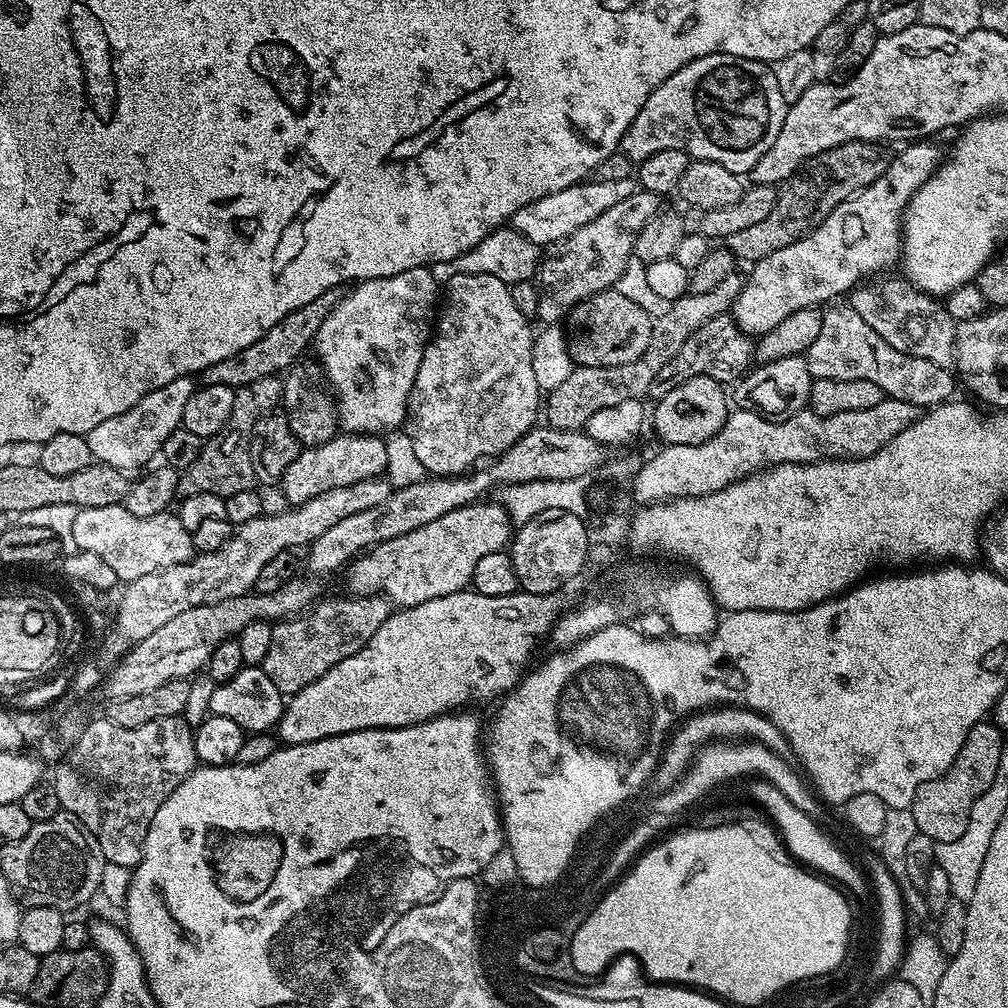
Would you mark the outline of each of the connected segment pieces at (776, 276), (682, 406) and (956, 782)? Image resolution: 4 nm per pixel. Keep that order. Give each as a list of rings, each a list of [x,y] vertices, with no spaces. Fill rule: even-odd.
[[[912,142],[909,148],[904,148],[895,157],[891,157],[888,169],[886,169],[881,176],[878,177],[874,182],[870,182],[870,186],[866,186],[859,192],[854,198],[850,198],[846,202],[842,202],[842,206],[838,206],[830,215],[825,218],[818,227],[816,227],[813,232],[806,234],[798,242],[790,242],[790,246],[782,246],[782,250],[774,250],[774,254],[770,254],[766,258],[755,261],[751,265],[752,273],[747,273],[746,279],[744,281],[744,289],[738,294],[738,298],[733,302],[730,309],[730,315],[733,320],[736,321],[736,325],[742,329],[742,331],[747,332],[749,336],[753,338],[759,338],[765,336],[770,330],[774,330],[774,326],[778,326],[778,322],[783,322],[784,319],[790,318],[790,314],[794,314],[794,310],[806,310],[807,308],[815,308],[817,306],[827,305],[829,302],[827,300],[832,300],[835,296],[840,296],[843,294],[851,293],[852,289],[857,287],[861,283],[860,276],[868,276],[871,272],[880,272],[883,268],[888,268],[892,263],[899,261],[902,256],[902,225],[904,223],[904,211],[908,209],[908,203],[912,200],[912,195],[919,190],[922,185],[930,177],[932,173],[940,167],[942,163],[942,155],[938,149],[932,145],[932,142]]]
[[[699,376],[698,378],[690,378],[686,382],[682,382],[682,386],[670,390],[661,400],[655,401],[654,407],[656,409],[653,412],[651,409],[650,412],[650,428],[656,431],[661,445],[697,444],[698,442],[706,442],[706,438],[714,438],[714,434],[718,434],[718,430],[722,430],[722,426],[728,421],[730,396],[725,385],[721,384],[719,380],[709,376]]]
[[[981,722],[972,727],[962,750],[958,750],[958,758],[954,758],[954,762],[941,776],[918,786],[914,794],[911,811],[919,835],[935,840],[937,844],[962,838],[966,822],[970,822],[970,810],[974,802],[986,794],[990,782],[994,782],[994,774],[998,774],[998,762],[1005,746],[1005,733],[995,724]]]

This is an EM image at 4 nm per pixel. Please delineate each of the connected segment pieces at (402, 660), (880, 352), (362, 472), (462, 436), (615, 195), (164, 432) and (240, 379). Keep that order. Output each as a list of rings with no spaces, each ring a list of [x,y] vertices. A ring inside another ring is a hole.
[[[465,590],[454,594],[446,594],[442,598],[434,598],[430,602],[422,602],[413,608],[401,608],[393,611],[386,618],[386,622],[382,622],[382,626],[378,626],[374,638],[370,638],[370,642],[366,642],[366,646],[362,646],[362,650],[358,654],[350,654],[350,658],[342,658],[342,662],[338,662],[338,666],[326,670],[326,674],[322,674],[322,678],[310,682],[310,686],[306,686],[302,691],[295,693],[285,703],[284,712],[280,715],[278,725],[279,739],[285,745],[305,744],[306,742],[321,740],[327,736],[341,736],[347,732],[357,732],[363,728],[405,728],[411,724],[420,724],[423,720],[435,720],[437,716],[451,714],[468,706],[468,703],[480,704],[483,700],[494,699],[495,696],[503,697],[520,684],[526,672],[524,667],[527,666],[528,659],[531,658],[532,651],[536,648],[536,643],[543,636],[545,639],[555,628],[557,620],[562,615],[560,598],[556,594],[543,596],[542,594],[530,594],[523,590],[509,596],[487,596],[486,594],[478,594],[475,590]]]
[[[851,306],[831,308],[824,312],[822,330],[818,338],[814,338],[814,346],[810,346],[806,353],[812,377],[817,380],[838,378],[874,382],[874,386],[881,388],[885,397],[910,402],[921,410],[947,404],[957,395],[958,380],[952,368],[943,368],[938,366],[938,362],[914,358],[902,354],[902,350],[894,350],[890,342],[866,326],[866,321]]]
[[[337,434],[324,444],[305,447],[296,457],[284,465],[284,474],[278,481],[280,492],[289,505],[305,504],[320,494],[346,486],[354,486],[363,480],[375,480],[387,473],[386,444],[376,434]]]
[[[483,272],[453,276],[446,288],[448,309],[445,312],[443,309],[434,342],[429,343],[422,366],[418,366],[418,378],[406,417],[406,433],[413,440],[414,453],[428,474],[463,476],[481,462],[503,456],[532,431],[542,408],[542,393],[532,365],[534,332],[528,329],[529,317],[514,306],[511,287]]]
[[[589,179],[587,182],[570,186],[566,190],[546,194],[546,198],[538,198],[530,206],[515,212],[512,215],[510,224],[518,234],[522,234],[538,246],[559,244],[561,240],[564,240],[570,234],[582,230],[582,226],[594,222],[594,218],[598,218],[603,212],[610,210],[610,206],[618,206],[618,202],[630,198],[633,191],[634,184],[632,180],[598,182]]]
[[[192,376],[174,378],[174,382],[134,402],[130,410],[114,414],[114,418],[106,418],[106,422],[98,422],[98,426],[94,426],[94,430],[90,430],[87,434],[93,461],[97,464],[114,466],[125,474],[132,474],[135,468],[143,469],[151,465],[153,463],[151,460],[155,456],[157,459],[163,453],[166,438],[170,438],[170,434],[174,434],[174,430],[181,427],[182,410],[186,410],[190,394],[194,394],[198,387],[197,381],[194,381]]]
[[[335,291],[327,292],[314,298],[314,302],[286,314],[286,318],[282,318],[282,322],[270,326],[270,330],[266,330],[266,334],[262,334],[262,338],[258,338],[258,342],[250,342],[250,346],[246,346],[246,350],[239,356],[231,356],[222,362],[214,362],[214,366],[204,369],[202,373],[203,383],[221,384],[239,390],[246,387],[250,382],[258,382],[258,378],[280,376],[287,373],[299,361],[296,359],[307,348],[309,351],[313,347],[322,322],[326,322],[326,318],[338,302],[336,295]]]

